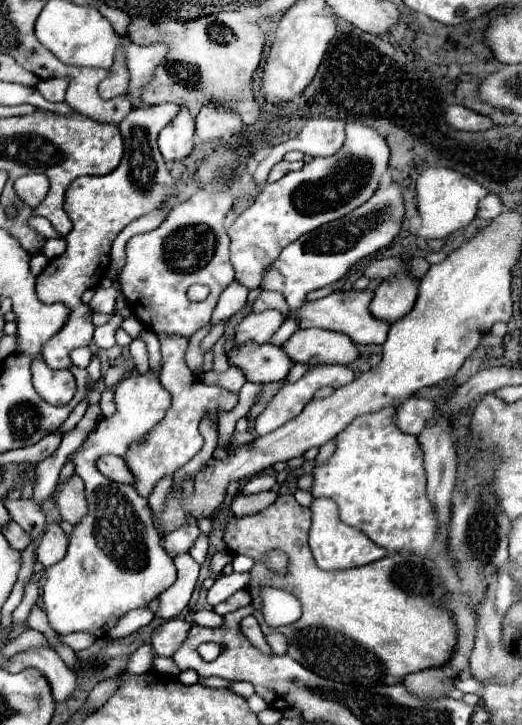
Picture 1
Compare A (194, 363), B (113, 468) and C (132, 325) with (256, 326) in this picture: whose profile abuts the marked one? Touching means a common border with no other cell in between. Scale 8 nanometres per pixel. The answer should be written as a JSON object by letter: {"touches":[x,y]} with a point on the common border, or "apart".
{"A":"apart","B":"apart","C":"apart"}

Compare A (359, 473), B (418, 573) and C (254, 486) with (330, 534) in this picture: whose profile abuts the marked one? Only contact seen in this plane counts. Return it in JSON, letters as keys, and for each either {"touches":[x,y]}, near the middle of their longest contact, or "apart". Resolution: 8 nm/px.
{"A":{"touches":[352,525]},"B":{"touches":[336,569]},"C":"apart"}

